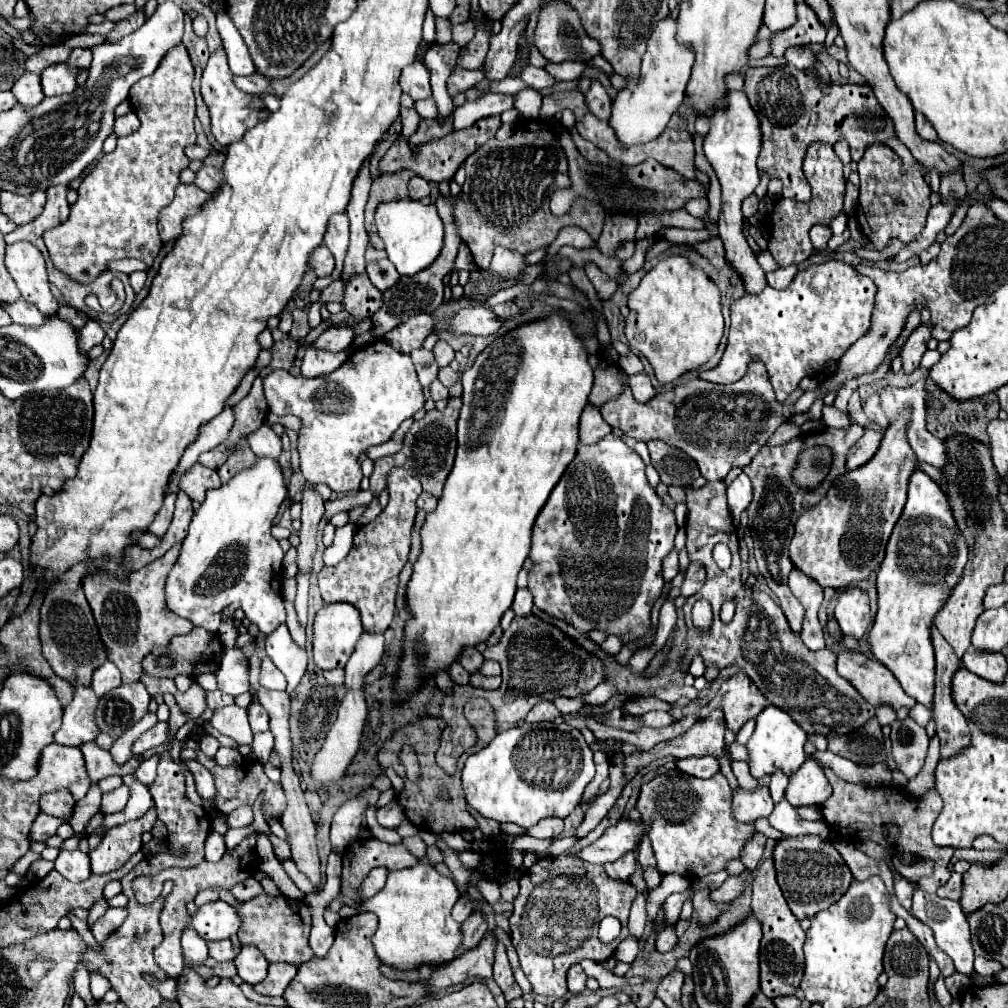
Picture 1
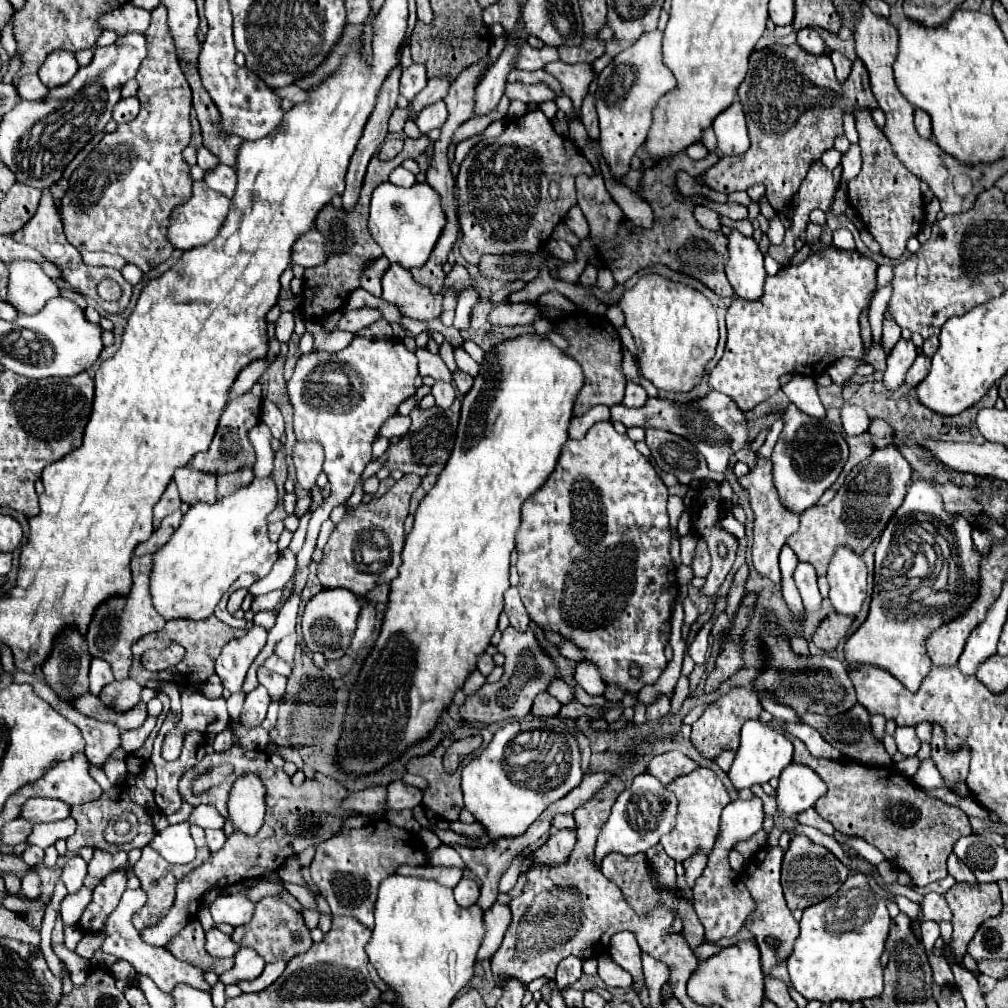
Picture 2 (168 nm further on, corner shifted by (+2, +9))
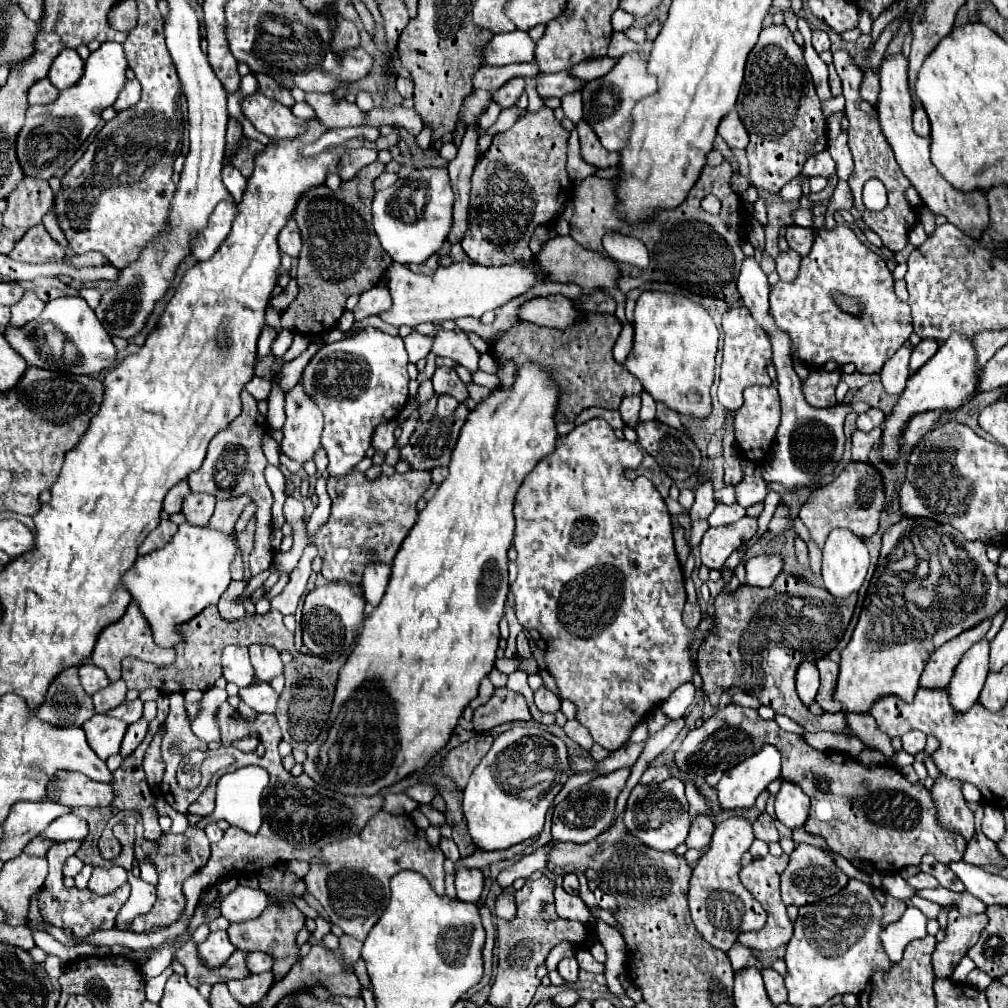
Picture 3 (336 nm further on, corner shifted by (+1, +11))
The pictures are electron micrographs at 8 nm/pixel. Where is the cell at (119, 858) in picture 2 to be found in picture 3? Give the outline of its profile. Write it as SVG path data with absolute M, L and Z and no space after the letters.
M95 867L87 889L95 895L109 895L127 883L127 871L123 867Z

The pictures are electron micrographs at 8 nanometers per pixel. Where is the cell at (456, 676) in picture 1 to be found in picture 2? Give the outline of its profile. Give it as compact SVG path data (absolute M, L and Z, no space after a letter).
M474 669L474 671L468 675L468 679L464 681L464 687L462 687L462 691L464 691L466 695L470 695L470 693L474 693L478 687L482 687L484 683L486 683L484 675L482 675L478 669Z

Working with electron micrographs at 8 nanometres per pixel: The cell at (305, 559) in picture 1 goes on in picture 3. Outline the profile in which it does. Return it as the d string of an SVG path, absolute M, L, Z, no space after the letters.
M301 381L285 393L285 423L283 423L283 441L281 451L305 463L313 459L317 447L321 445L321 431L323 431L323 413L307 397Z

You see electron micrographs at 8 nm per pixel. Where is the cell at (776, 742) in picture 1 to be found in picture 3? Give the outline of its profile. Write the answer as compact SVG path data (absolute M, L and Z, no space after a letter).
M765 745L757 755L731 767L715 785L721 809L751 809L767 785L779 779L781 755L775 747Z

